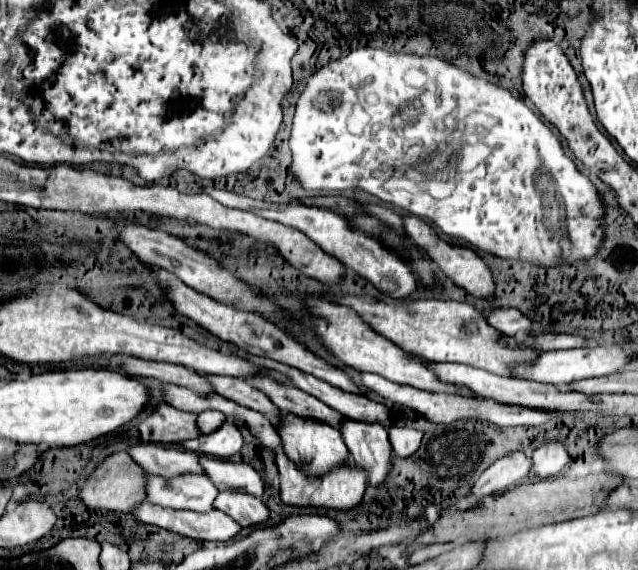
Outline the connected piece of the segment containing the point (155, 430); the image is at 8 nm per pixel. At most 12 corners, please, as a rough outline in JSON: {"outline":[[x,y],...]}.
{"outline":[[159,405],[139,425],[143,443],[201,435],[197,413]]}

